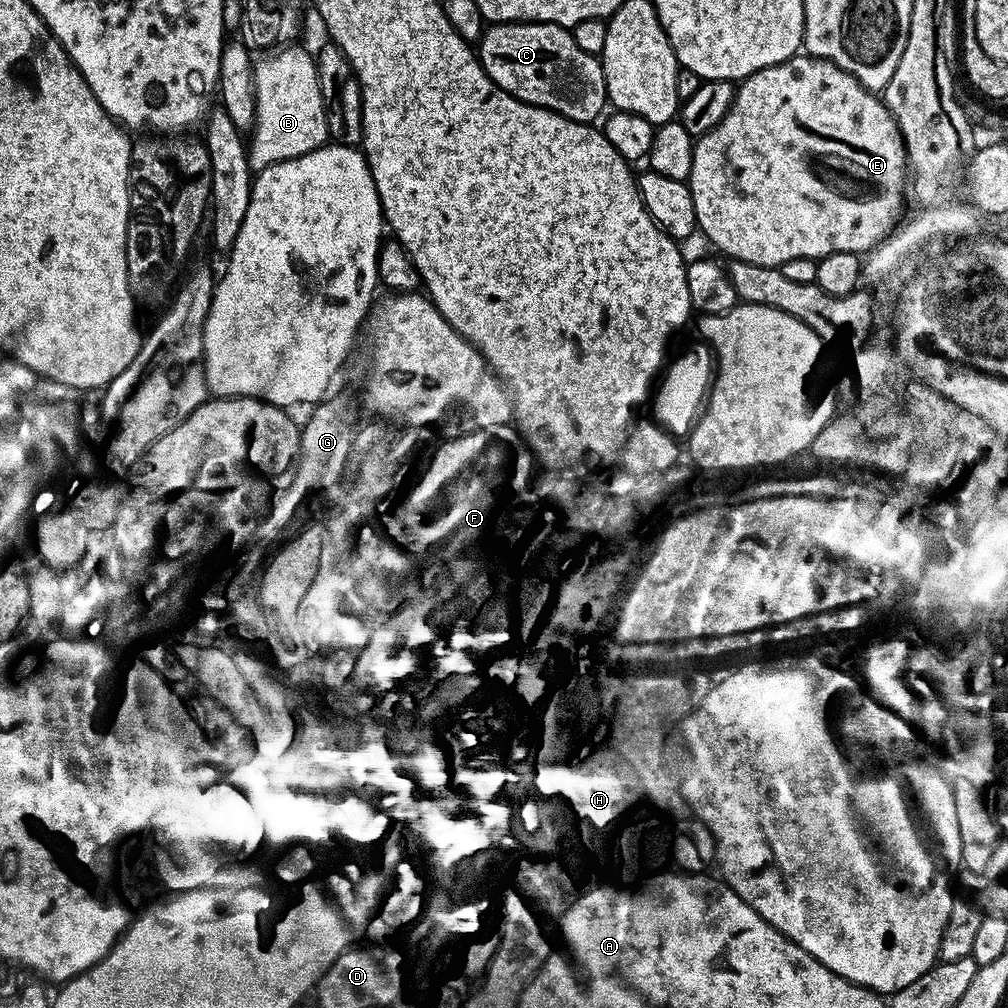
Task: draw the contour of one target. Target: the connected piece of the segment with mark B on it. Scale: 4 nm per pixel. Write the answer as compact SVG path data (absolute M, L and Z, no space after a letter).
M296 46L281 47L271 54L265 55L268 56L265 60L257 59L252 69L256 102L254 105L254 123L250 129L252 144L250 140L247 149L248 165L251 166L253 173L261 172L262 169L283 160L310 154L315 148L324 147L330 140L313 53L308 53L304 48L292 47Z

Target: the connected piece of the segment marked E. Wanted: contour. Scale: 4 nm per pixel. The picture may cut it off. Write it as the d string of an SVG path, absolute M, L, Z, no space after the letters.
M797 54L786 62L750 74L739 81L736 97L722 122L714 126L706 135L694 143L694 163L686 181L690 194L694 198L694 214L697 229L717 248L725 252L725 257L741 260L747 264L757 264L767 268L779 268L781 264L794 258L806 258L819 261L822 256L835 252L855 252L867 254L880 241L888 237L901 219L900 207L906 204L906 157L904 139L900 127L885 106L883 99L875 92L863 88L848 72L828 60L819 60L816 56Z

